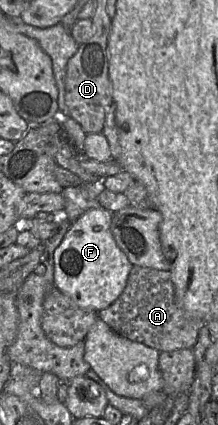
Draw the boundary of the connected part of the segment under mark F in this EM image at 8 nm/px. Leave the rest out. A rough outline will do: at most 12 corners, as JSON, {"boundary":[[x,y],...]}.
{"boundary":[[89,208],[54,253],[57,289],[96,313],[123,293],[132,263],[113,213]]}

